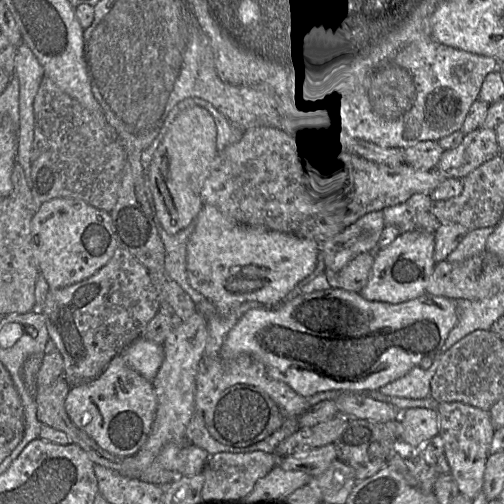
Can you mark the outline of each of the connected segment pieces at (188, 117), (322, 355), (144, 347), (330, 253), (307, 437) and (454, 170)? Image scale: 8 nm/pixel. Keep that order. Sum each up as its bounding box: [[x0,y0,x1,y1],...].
[[148,106,218,234],[219,287,457,396],[121,337,164,382],[318,211,385,271],[274,414,345,457],[436,127,499,179]]

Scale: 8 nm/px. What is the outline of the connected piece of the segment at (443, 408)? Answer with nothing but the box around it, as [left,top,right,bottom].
[439,402,495,499]

